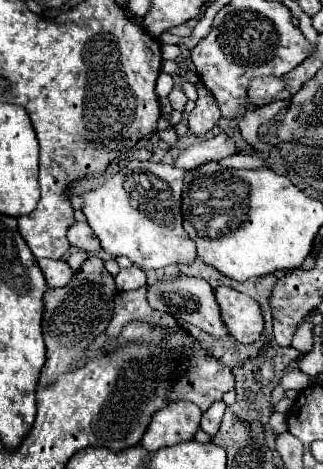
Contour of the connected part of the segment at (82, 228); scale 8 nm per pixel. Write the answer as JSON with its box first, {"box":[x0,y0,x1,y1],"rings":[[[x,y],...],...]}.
{"box":[67,222,101,254],"rings":[[[77,222],[75,226],[71,226],[67,238],[69,238],[71,246],[77,246],[77,248],[85,250],[87,254],[97,254],[101,250],[99,238],[93,234],[93,230],[91,230],[91,226],[87,226],[87,222]]]}

